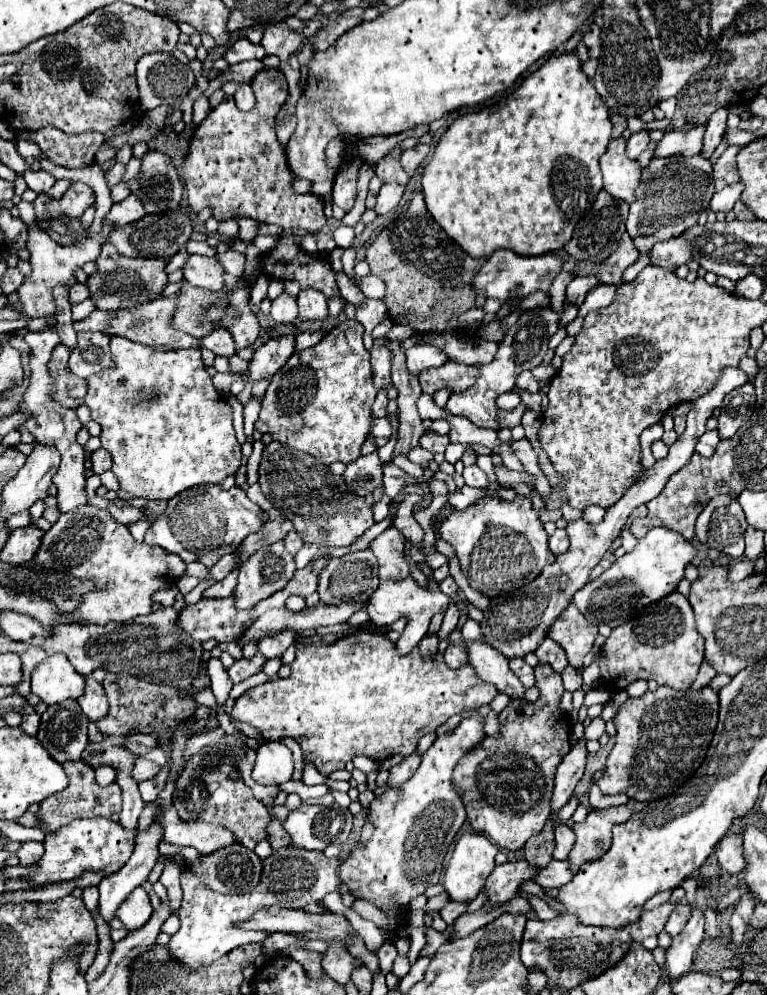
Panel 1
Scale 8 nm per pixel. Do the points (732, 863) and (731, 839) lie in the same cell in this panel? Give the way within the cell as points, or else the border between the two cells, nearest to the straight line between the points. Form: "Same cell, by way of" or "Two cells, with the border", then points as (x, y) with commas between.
Same cell, by way of (731, 851)

